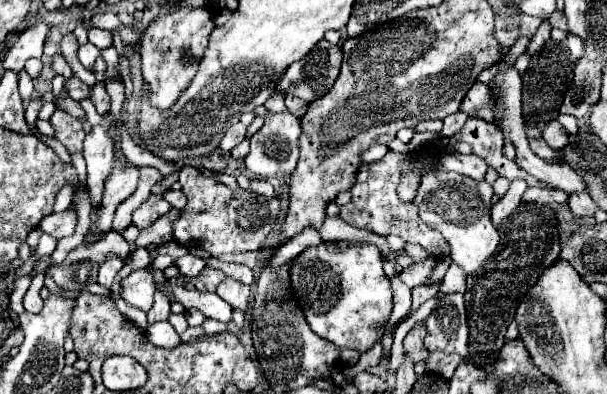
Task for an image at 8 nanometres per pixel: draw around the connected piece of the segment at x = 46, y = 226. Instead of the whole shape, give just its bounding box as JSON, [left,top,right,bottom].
[37,211,77,239]

